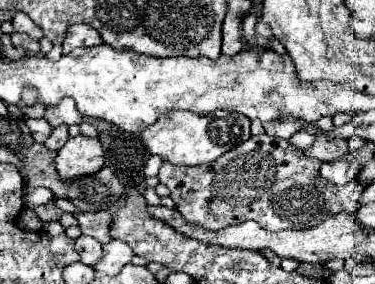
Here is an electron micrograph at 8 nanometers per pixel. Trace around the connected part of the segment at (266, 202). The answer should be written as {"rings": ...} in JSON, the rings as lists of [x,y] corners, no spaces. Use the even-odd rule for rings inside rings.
{"rings":[[[252,136],[250,140],[242,142],[242,146],[236,146],[234,150],[222,154],[214,164],[202,164],[202,166],[176,166],[170,162],[162,162],[158,180],[170,188],[170,198],[174,200],[180,214],[206,230],[220,230],[230,224],[240,224],[246,220],[256,220],[260,226],[266,226],[266,230],[286,230],[286,228],[312,228],[318,226],[328,216],[334,216],[344,210],[344,206],[336,200],[336,186],[320,176],[320,166],[316,158],[306,156],[298,148],[294,148],[288,140],[272,138],[272,136]]]}

